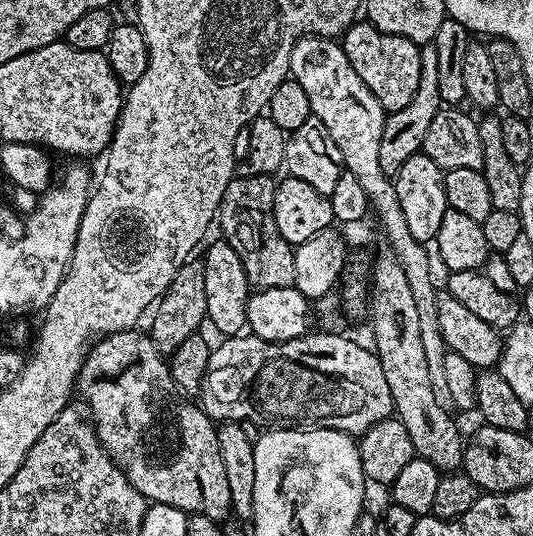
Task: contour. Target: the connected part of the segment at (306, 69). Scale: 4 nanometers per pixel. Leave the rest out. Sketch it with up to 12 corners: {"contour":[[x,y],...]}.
{"contour":[[296,41],[290,75],[343,168],[378,162],[387,111],[341,42]]}

